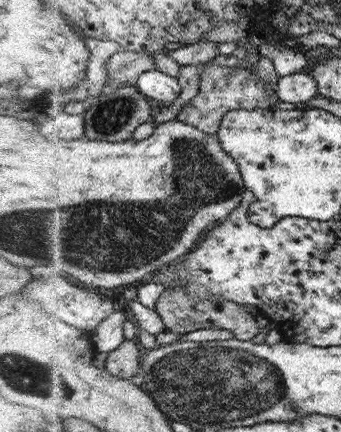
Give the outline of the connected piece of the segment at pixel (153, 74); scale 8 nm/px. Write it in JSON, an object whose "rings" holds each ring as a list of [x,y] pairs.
{"rings":[[[159,69],[144,72],[137,86],[159,106],[175,102],[183,94],[183,86],[179,84],[178,78]]]}

